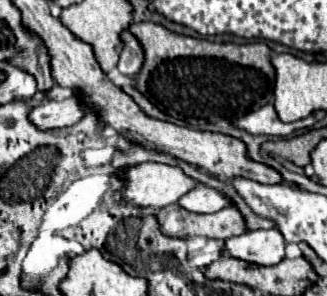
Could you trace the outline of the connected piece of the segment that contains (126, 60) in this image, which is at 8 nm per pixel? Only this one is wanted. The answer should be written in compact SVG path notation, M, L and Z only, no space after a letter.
M124 32L122 40L124 40L124 50L120 54L118 70L122 74L136 76L142 70L142 64L144 64L144 48L142 48L140 40L134 38L130 32Z

